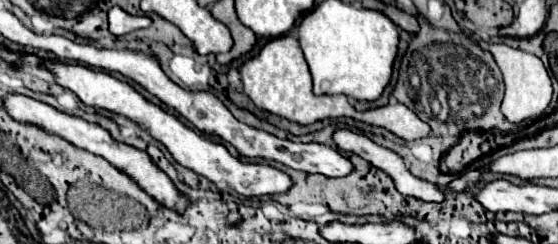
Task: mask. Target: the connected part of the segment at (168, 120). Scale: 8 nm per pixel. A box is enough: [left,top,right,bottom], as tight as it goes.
[45,61,293,197]

